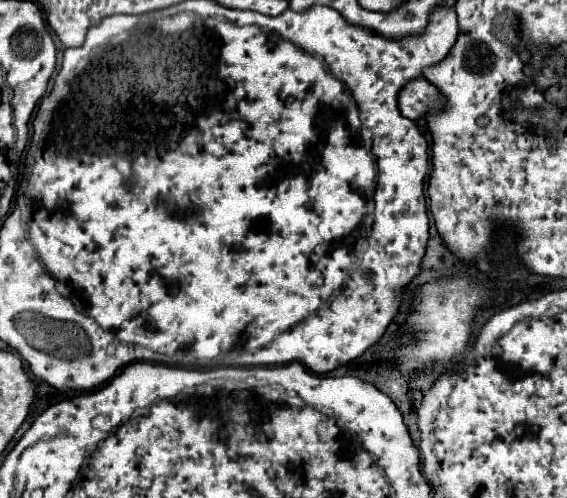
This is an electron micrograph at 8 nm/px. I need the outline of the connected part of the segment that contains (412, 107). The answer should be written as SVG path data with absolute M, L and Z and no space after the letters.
M415 78L407 82L399 92L399 110L409 120L423 118L429 108L437 110L443 104L443 96L425 78Z

